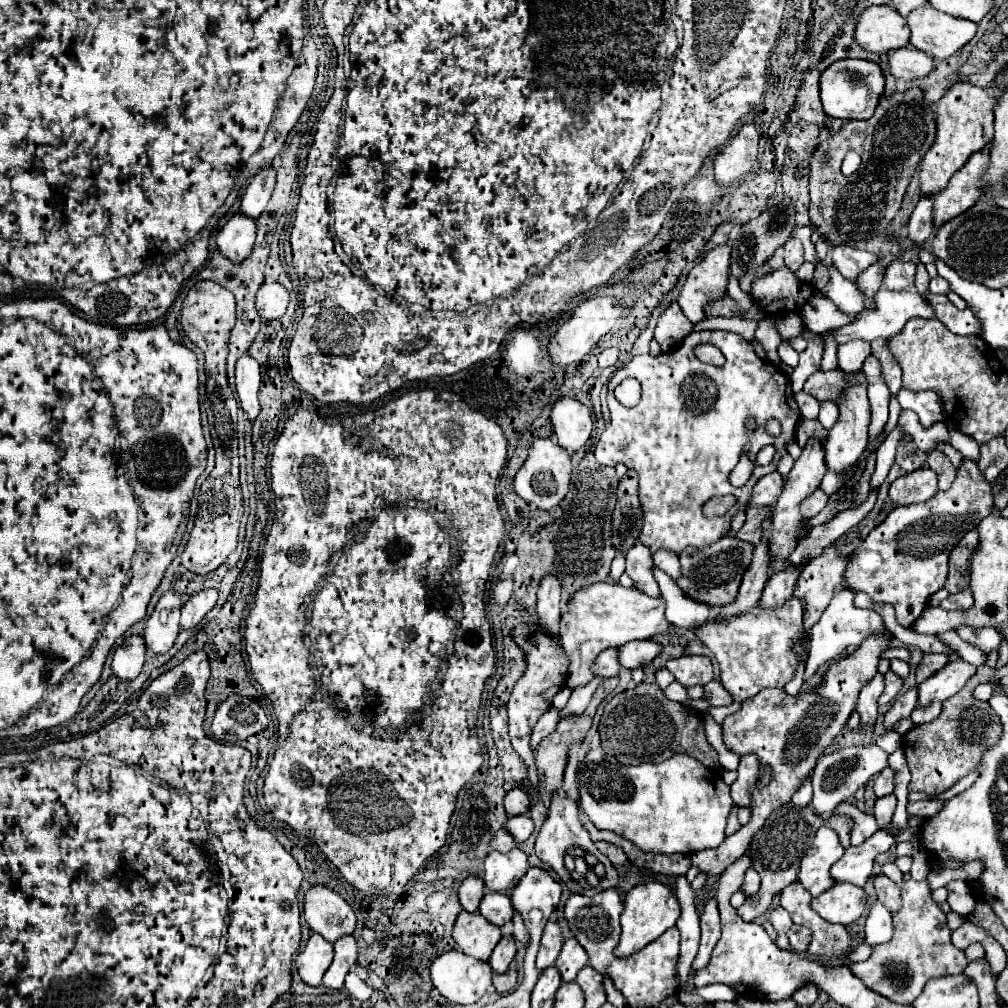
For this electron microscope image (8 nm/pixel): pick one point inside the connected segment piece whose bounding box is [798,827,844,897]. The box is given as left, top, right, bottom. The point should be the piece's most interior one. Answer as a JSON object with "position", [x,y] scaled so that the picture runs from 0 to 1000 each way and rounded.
{"position":[808,867]}

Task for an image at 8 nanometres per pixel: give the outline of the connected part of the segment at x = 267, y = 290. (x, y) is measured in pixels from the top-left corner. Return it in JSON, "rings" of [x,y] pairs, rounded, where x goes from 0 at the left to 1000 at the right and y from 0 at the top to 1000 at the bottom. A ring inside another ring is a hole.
{"rings":[[[262,279],[254,293],[254,307],[262,318],[270,318],[282,313],[286,299],[288,299],[288,293],[278,281]]]}

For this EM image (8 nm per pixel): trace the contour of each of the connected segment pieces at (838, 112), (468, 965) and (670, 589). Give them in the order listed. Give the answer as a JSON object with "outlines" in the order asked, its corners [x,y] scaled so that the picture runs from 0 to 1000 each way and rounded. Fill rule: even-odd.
{"outlines":[[[[833,59],[833,61],[825,63],[813,74],[813,102],[815,102],[817,112],[825,118],[837,118],[839,120],[839,118],[861,118],[861,116],[865,116],[875,92],[877,92],[875,68],[869,63],[861,63],[859,59]]],[[[442,943],[435,947],[427,959],[431,979],[452,997],[472,995],[488,977],[488,959],[458,943]]],[[[647,563],[647,568],[649,568],[649,574],[653,576],[657,590],[659,590],[663,618],[667,618],[671,622],[679,622],[679,624],[688,624],[698,614],[704,612],[704,604],[700,604],[694,598],[687,598],[687,594],[681,594],[665,570],[661,570],[653,563]]]]}

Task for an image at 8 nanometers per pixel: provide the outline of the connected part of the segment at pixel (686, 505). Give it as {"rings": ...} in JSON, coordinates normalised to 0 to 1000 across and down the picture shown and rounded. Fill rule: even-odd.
{"rings":[[[726,328],[685,330],[669,348],[661,348],[653,354],[629,354],[603,380],[603,404],[607,418],[595,432],[589,451],[595,461],[611,463],[617,457],[633,469],[633,491],[639,509],[635,535],[647,549],[653,545],[675,549],[683,541],[700,543],[710,539],[722,525],[724,513],[740,505],[750,477],[766,469],[774,453],[780,451],[780,438],[788,438],[788,424],[794,414],[782,374],[766,364],[764,358],[754,356],[746,342]],[[692,340],[714,344],[720,360],[716,364],[694,360],[687,348]],[[621,374],[631,374],[637,382],[637,394],[627,406],[615,402],[609,394],[611,382]],[[742,414],[752,418],[750,428],[740,428],[738,418]],[[762,416],[774,420],[776,430],[772,434],[762,432]],[[760,441],[770,445],[764,461],[750,461],[738,483],[726,483],[722,471],[734,451],[740,447],[748,457]],[[712,491],[728,491],[730,501],[716,513],[698,513],[698,499]]]}

